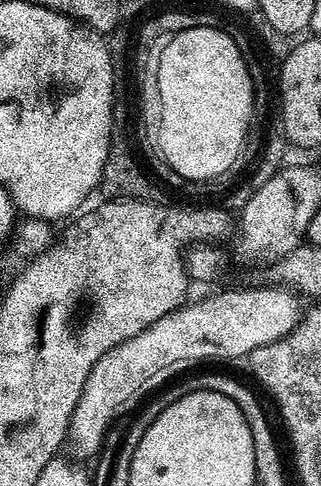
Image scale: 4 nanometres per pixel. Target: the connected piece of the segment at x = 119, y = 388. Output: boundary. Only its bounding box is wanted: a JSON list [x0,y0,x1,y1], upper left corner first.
[67,286,302,455]

